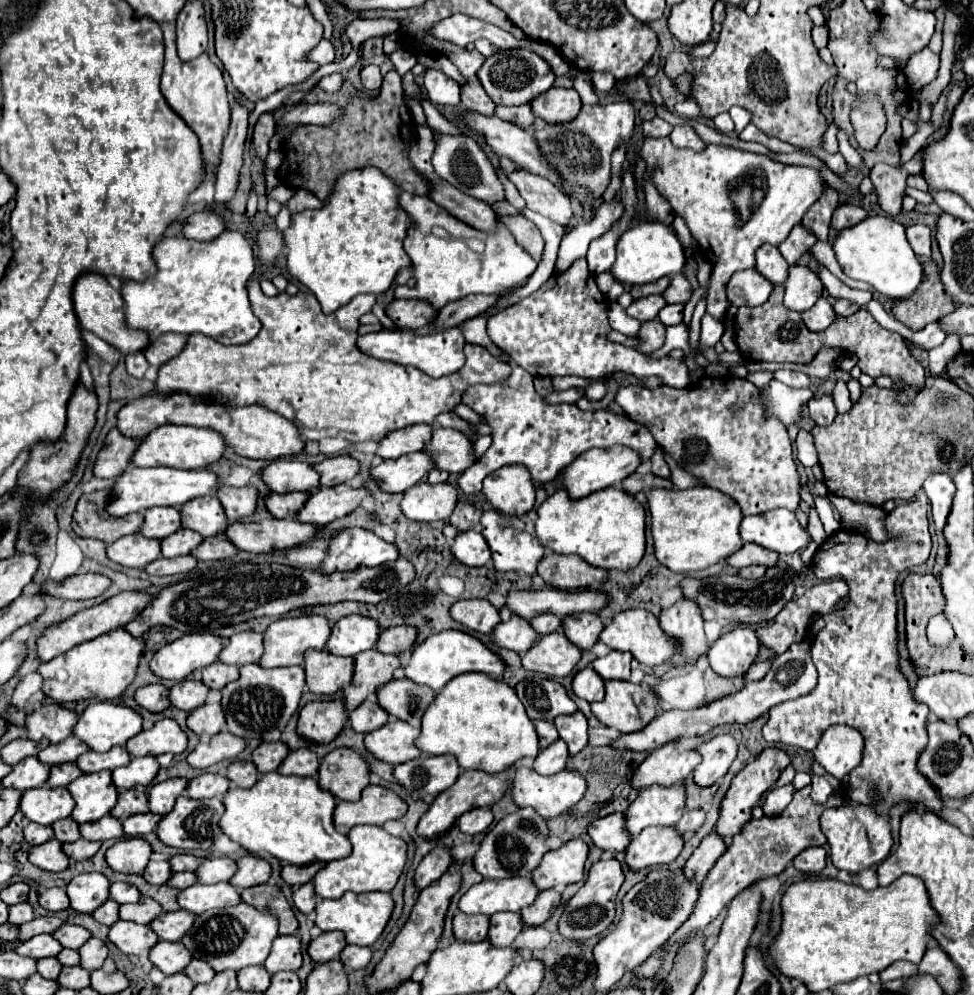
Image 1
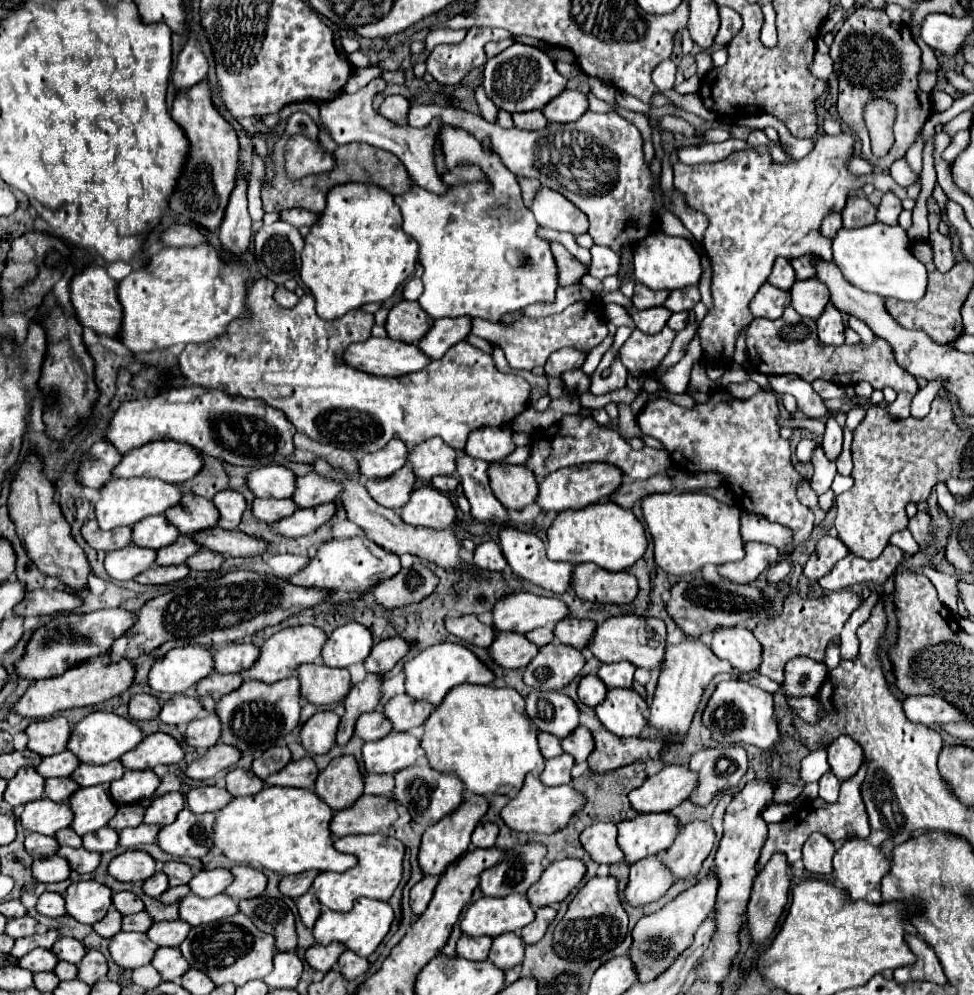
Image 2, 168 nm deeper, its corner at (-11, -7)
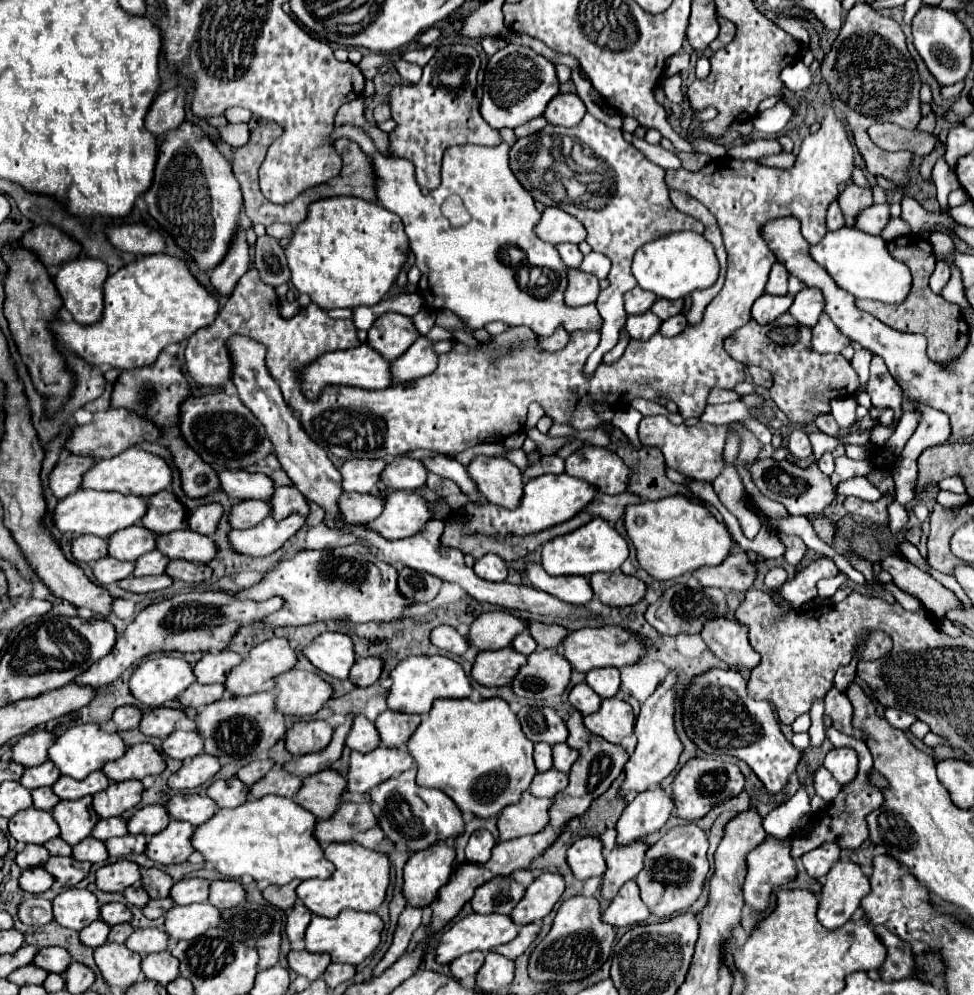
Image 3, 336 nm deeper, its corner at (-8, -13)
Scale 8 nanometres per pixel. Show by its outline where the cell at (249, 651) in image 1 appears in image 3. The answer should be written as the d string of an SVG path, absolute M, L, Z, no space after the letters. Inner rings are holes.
M218 651L218 653L206 653L196 665L194 675L198 683L224 683L226 675L232 667L236 667L242 661L242 657L234 651Z

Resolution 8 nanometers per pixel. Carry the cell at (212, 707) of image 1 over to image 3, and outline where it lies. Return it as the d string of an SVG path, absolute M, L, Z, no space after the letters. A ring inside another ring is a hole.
M174 731L162 741L162 751L178 761L190 759L202 753L202 739L196 731Z

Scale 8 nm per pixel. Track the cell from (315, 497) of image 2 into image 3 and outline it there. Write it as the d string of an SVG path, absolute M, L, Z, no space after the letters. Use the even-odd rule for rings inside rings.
M278 487L270 499L272 517L286 519L288 515L308 515L308 501L296 487Z

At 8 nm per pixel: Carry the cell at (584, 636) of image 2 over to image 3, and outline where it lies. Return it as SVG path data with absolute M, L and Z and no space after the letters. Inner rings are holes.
M540 621L528 623L528 633L534 637L534 641L540 647L558 647L558 643L562 643L562 635L566 635L568 631L560 625L546 625Z

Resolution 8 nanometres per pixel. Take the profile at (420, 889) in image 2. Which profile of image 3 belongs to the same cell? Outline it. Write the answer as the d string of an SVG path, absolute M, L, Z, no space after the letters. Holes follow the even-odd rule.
M406 907L402 911L402 915L398 917L398 925L396 925L396 931L394 931L394 941L390 945L390 949L386 951L386 955L382 957L382 961L374 967L372 971L372 977L376 975L382 975L388 967L392 967L406 951L410 939L412 939L412 933L422 925L422 909L420 907Z

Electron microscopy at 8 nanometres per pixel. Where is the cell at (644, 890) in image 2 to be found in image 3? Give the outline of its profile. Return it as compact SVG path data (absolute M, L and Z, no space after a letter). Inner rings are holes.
M634 881L626 883L608 909L602 913L602 921L612 927L626 927L634 923L642 923L650 917L648 907L642 903L638 895L638 885Z

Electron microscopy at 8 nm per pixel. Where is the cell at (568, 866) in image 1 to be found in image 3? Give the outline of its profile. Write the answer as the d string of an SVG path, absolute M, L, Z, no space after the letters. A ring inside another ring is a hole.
M542 873L526 889L522 901L512 909L510 919L520 927L540 921L552 911L562 893L564 893L564 879L558 873Z

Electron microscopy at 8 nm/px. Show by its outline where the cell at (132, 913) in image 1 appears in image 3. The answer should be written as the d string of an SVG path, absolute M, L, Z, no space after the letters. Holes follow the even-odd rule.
M122 923L122 925L116 925L110 929L110 935L108 935L108 941L110 943L124 943L126 937L130 937L130 933L134 931L134 927L130 923Z

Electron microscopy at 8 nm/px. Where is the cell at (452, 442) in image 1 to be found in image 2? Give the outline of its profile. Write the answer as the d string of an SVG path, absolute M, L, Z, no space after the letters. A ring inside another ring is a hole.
M433 437L409 453L409 461L419 481L431 481L437 475L457 475L459 451L445 445L439 437Z

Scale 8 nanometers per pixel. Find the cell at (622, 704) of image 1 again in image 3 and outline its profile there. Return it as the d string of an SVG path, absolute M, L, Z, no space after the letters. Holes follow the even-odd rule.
M610 697L602 699L602 707L596 713L584 717L584 725L590 733L600 735L608 743L620 745L620 741L634 729L634 713L626 701Z

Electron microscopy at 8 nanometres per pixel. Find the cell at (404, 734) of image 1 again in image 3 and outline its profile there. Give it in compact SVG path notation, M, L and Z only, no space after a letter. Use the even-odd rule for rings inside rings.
M378 747L370 753L352 751L350 769L346 775L346 791L348 793L366 793L382 781L404 773L410 769L414 759L400 749Z

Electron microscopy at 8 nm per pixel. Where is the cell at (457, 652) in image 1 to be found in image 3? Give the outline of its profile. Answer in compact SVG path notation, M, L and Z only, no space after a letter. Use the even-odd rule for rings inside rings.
M444 655L406 657L390 671L390 677L394 683L386 695L386 703L388 703L388 709L400 711L400 713L418 713L420 715L420 713L430 711L434 699L444 699L444 697L462 699L462 697L468 697L472 691L470 679L464 675L464 669L460 667L460 663Z

